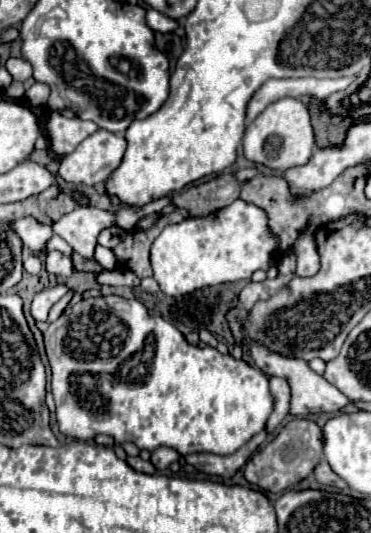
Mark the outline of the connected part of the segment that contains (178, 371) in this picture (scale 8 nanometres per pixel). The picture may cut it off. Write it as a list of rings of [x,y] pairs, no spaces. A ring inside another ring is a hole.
[[[106,295],[102,297],[102,305],[96,305],[96,299],[88,299],[88,319],[84,319],[84,313],[80,315],[80,319],[58,319],[58,323],[52,323],[52,327],[44,331],[44,345],[46,345],[46,355],[52,367],[52,395],[56,401],[58,427],[64,435],[80,439],[80,441],[88,441],[88,439],[94,439],[98,433],[104,433],[114,437],[116,443],[132,441],[138,449],[148,449],[148,451],[156,447],[172,447],[180,455],[190,455],[190,453],[232,455],[244,443],[248,443],[258,431],[266,427],[268,417],[274,411],[274,397],[270,395],[270,389],[268,389],[268,377],[260,369],[254,369],[244,361],[236,361],[232,355],[220,355],[214,347],[200,349],[190,345],[172,323],[164,321],[162,317],[152,317],[146,311],[146,307],[136,299]]]

